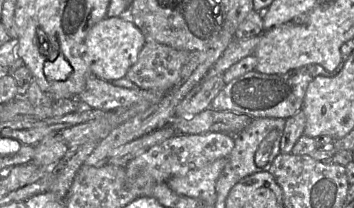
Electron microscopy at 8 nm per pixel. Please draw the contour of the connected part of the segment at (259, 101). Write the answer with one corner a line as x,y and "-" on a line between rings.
310,64
283,74
264,74
252,70
227,83
213,99
210,108
217,111
232,111
252,118
271,117
287,119
302,109
309,83
316,76
334,76
337,72
327,71
318,64

